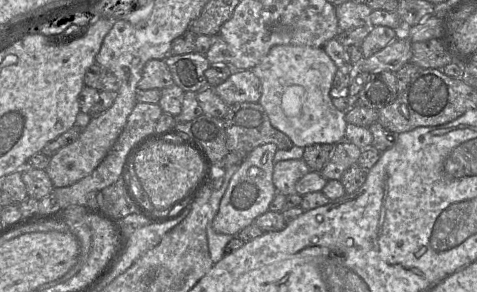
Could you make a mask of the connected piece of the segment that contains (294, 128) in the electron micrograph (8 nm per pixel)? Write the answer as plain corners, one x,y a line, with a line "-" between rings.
277,45
251,71
261,83
259,103
273,127
286,134
293,145
305,148
313,144
337,144
345,139
345,112
338,110
330,98
330,89
338,67
323,48
306,45

